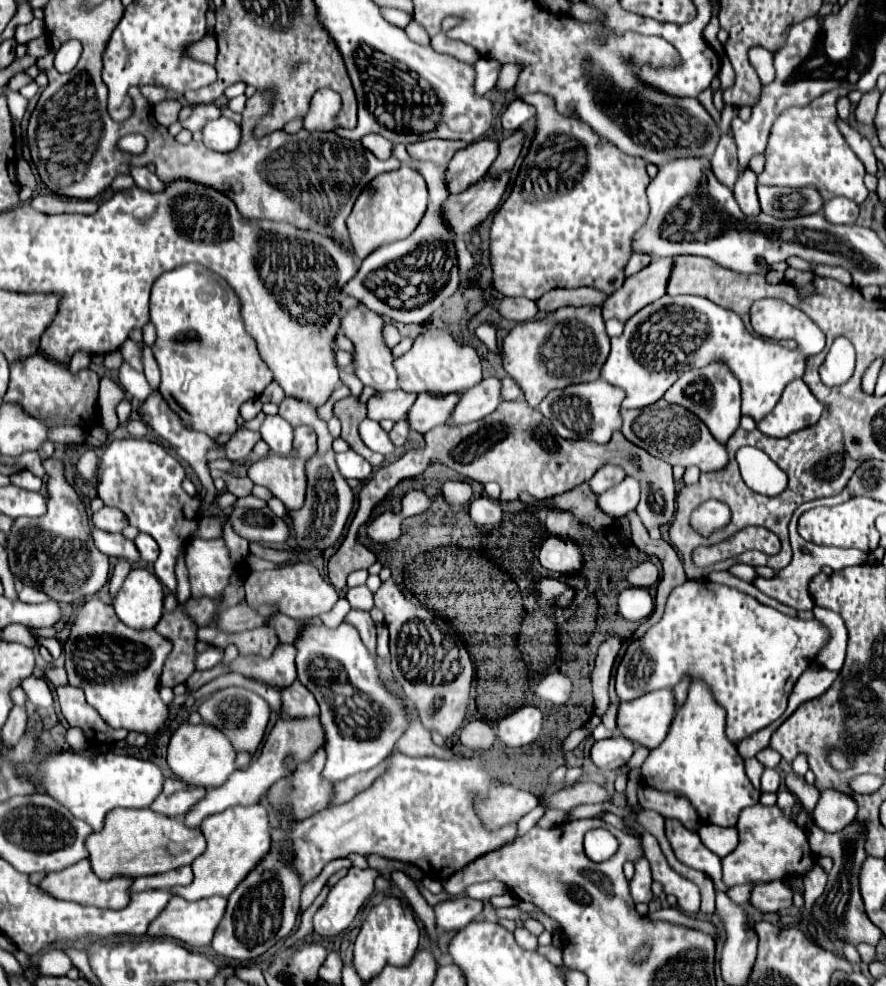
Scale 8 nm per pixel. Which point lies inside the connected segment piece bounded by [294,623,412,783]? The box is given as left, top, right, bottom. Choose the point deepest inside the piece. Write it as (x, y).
(362, 722)

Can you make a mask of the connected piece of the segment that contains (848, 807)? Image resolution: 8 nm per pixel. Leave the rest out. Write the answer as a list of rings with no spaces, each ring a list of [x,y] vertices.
[[[822,791],[812,813],[814,825],[828,833],[842,831],[854,821],[854,817],[856,817],[856,803],[848,795],[838,791]]]

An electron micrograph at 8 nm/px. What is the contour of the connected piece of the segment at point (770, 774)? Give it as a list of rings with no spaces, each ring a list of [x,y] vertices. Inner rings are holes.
[[[766,769],[762,775],[762,791],[776,793],[780,787],[780,775],[776,769]]]

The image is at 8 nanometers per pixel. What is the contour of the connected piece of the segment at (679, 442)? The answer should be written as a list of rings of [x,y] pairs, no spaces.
[[[660,399],[656,405],[644,407],[640,411],[622,409],[622,419],[624,419],[622,433],[628,441],[646,449],[654,457],[666,459],[670,465],[682,467],[696,465],[702,473],[708,473],[718,471],[728,463],[726,447],[722,443],[716,443],[710,431],[704,429],[704,423],[700,423],[700,419],[696,419],[696,415],[692,415],[684,407],[674,407],[670,403],[664,403],[664,399]]]

